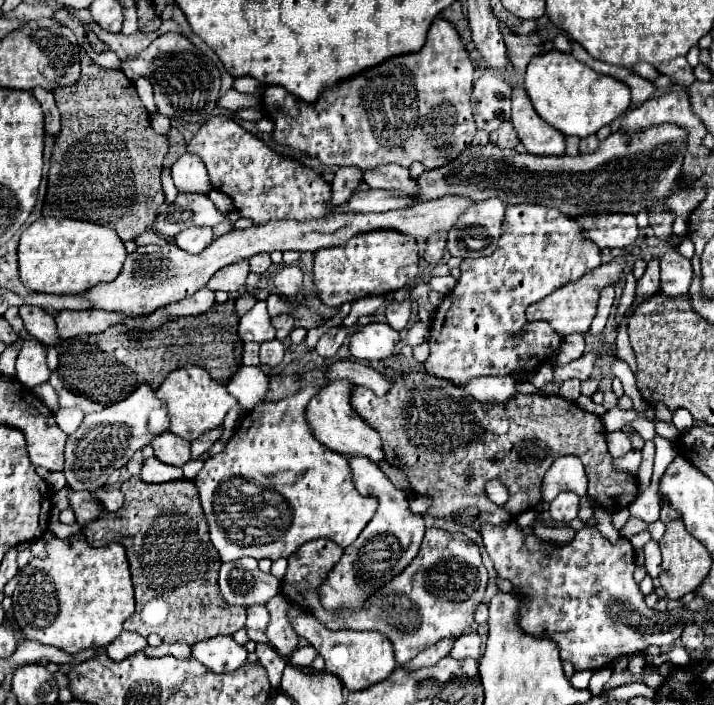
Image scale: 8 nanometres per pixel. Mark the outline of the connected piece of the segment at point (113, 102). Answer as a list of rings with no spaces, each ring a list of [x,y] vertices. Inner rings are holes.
[[[81,49],[81,77],[69,87],[57,87],[55,101],[61,111],[61,131],[55,137],[53,157],[49,167],[49,185],[43,203],[43,217],[69,217],[83,219],[97,225],[109,225],[117,231],[123,241],[133,241],[145,233],[155,217],[157,209],[163,205],[165,195],[161,189],[159,173],[163,167],[163,157],[169,149],[167,139],[153,131],[149,123],[149,113],[135,93],[135,85],[119,69],[103,69],[95,65],[89,55]]]

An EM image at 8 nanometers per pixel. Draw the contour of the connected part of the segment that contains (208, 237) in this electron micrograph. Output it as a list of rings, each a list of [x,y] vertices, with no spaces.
[[[189,227],[175,235],[175,243],[189,253],[203,251],[207,245],[211,245],[211,241],[213,241],[213,233],[207,227]]]

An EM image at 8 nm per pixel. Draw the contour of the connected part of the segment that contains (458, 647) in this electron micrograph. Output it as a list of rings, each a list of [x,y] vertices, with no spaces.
[[[477,631],[463,633],[455,641],[455,645],[451,649],[451,657],[455,657],[455,659],[463,659],[463,657],[479,659],[481,657],[481,635]]]

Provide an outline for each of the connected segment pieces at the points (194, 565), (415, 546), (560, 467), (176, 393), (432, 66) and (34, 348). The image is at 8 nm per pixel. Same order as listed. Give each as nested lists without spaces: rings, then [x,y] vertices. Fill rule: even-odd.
[[[141,477],[121,483],[125,503],[119,511],[103,511],[83,527],[91,547],[117,541],[125,547],[135,585],[135,613],[125,621],[127,631],[143,637],[157,633],[165,643],[185,641],[195,645],[215,635],[233,635],[245,627],[245,609],[223,601],[219,591],[219,553],[209,539],[209,525],[195,493],[193,481],[151,485]]]
[[[349,457],[349,465],[353,469],[357,491],[365,497],[375,497],[379,505],[373,519],[345,549],[341,561],[329,573],[327,581],[319,587],[319,597],[325,609],[329,609],[333,615],[343,607],[361,607],[377,587],[385,585],[391,577],[401,573],[415,559],[425,533],[423,517],[411,513],[407,493],[397,489],[375,463],[367,461],[365,457]]]
[[[573,455],[559,457],[547,469],[541,485],[543,501],[547,503],[553,501],[561,491],[573,491],[581,497],[587,493],[587,475],[579,457],[573,457]]]
[[[185,365],[185,367],[179,367],[175,371],[171,371],[161,387],[155,391],[155,395],[167,405],[167,411],[169,411],[169,419],[171,419],[171,427],[169,431],[187,439],[187,441],[193,441],[197,439],[201,433],[209,431],[209,429],[215,429],[223,423],[227,411],[237,405],[235,397],[231,397],[225,389],[225,385],[217,383],[203,367],[199,365]]]
[[[437,17],[421,51],[371,67],[327,89],[317,103],[303,103],[281,87],[265,87],[261,107],[275,123],[277,143],[307,151],[323,165],[373,169],[385,163],[409,167],[419,161],[425,169],[437,169],[457,159],[473,141],[475,121],[469,107],[473,71],[459,33],[449,21]]]
[[[27,329],[19,333],[23,339],[21,353],[17,357],[17,379],[27,387],[37,387],[49,379],[47,349]]]

